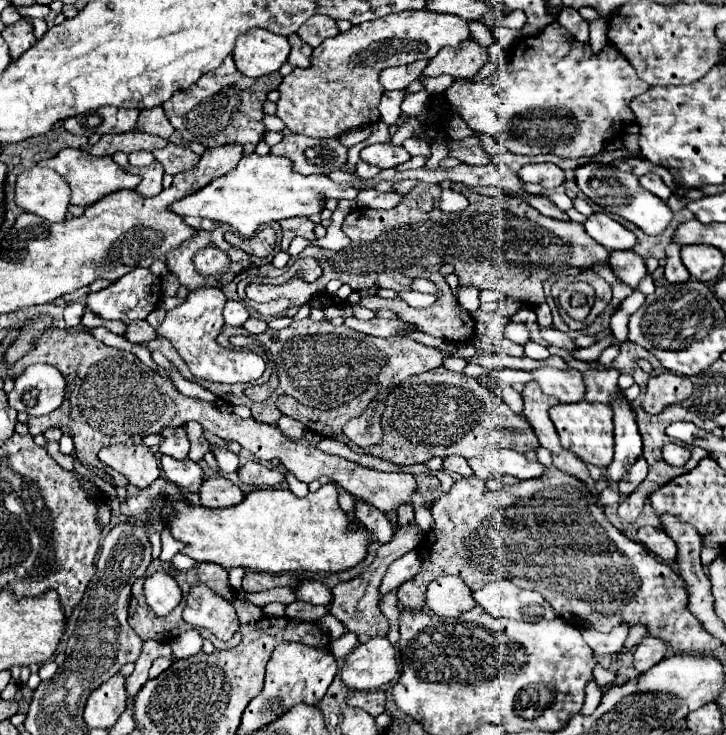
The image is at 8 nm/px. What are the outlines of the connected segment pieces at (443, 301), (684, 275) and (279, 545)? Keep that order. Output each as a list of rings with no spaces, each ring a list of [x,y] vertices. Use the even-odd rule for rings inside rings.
[[[416,266],[408,268],[408,270],[406,270],[406,276],[412,276],[412,278],[428,278],[428,280],[432,280],[432,282],[436,284],[436,288],[438,288],[438,300],[434,302],[432,308],[416,310],[416,308],[408,308],[408,304],[402,302],[400,298],[388,300],[388,298],[380,298],[380,296],[366,296],[366,298],[362,298],[358,304],[360,304],[362,308],[372,308],[372,310],[380,310],[380,308],[394,310],[402,320],[406,320],[406,322],[410,322],[410,324],[416,324],[416,328],[420,328],[422,332],[426,332],[426,334],[430,334],[430,336],[434,336],[434,338],[440,336],[440,338],[444,338],[444,340],[448,340],[448,342],[469,342],[474,335],[474,318],[456,302],[456,298],[452,296],[452,290],[450,290],[450,286],[446,284],[444,276],[440,276],[440,272],[430,274],[428,270],[416,268]]]
[[[674,242],[668,244],[668,248],[666,248],[666,280],[672,284],[678,284],[678,282],[686,282],[688,278],[690,278],[690,274],[680,260],[680,244],[674,244]]]
[[[326,484],[314,494],[310,492],[306,498],[296,498],[284,488],[252,490],[238,506],[220,510],[176,504],[170,532],[186,544],[182,552],[198,562],[214,562],[226,570],[242,566],[268,574],[344,572],[366,558],[372,540],[370,532],[340,508],[334,484]]]

